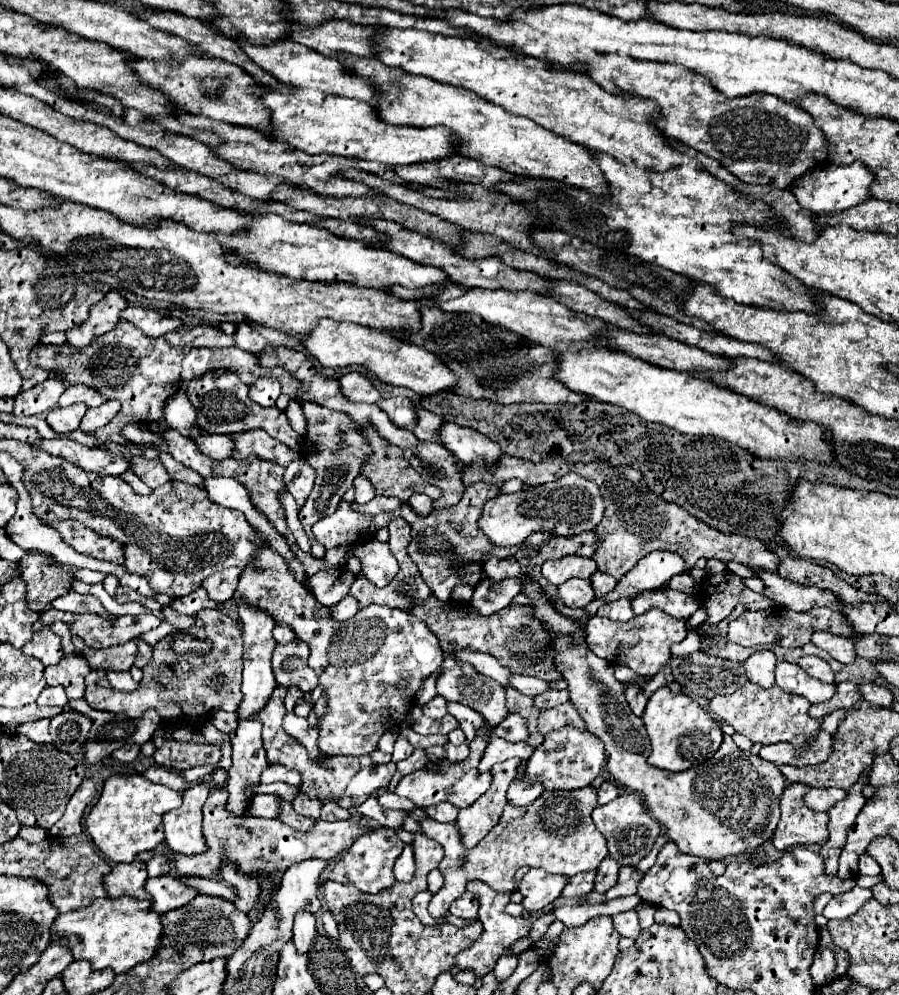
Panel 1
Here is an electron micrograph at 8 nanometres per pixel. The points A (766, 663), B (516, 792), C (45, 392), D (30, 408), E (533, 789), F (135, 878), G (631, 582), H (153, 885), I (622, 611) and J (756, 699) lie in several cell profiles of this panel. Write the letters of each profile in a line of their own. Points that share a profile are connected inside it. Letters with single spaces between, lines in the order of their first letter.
A
B E
C D
F
G
H
I
J

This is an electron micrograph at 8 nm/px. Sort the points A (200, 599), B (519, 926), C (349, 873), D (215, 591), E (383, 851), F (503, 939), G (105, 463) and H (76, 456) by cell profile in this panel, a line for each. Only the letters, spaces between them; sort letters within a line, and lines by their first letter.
A
B F
C E
D
G H

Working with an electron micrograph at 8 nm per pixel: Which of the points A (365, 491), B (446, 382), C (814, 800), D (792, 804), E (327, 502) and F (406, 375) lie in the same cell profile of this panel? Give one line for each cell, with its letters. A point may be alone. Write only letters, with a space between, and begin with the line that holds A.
A
B F
C
D
E

